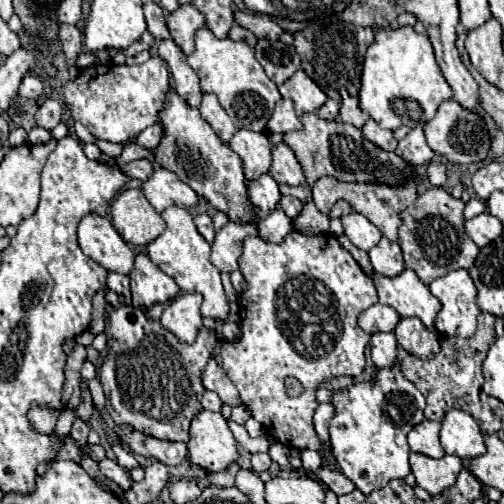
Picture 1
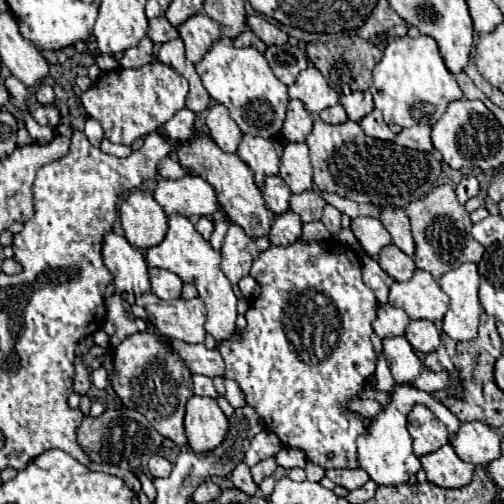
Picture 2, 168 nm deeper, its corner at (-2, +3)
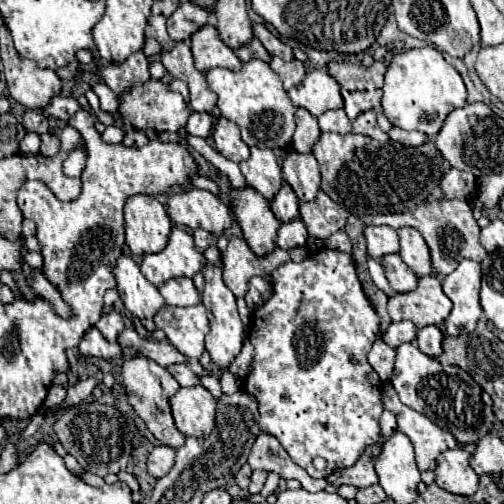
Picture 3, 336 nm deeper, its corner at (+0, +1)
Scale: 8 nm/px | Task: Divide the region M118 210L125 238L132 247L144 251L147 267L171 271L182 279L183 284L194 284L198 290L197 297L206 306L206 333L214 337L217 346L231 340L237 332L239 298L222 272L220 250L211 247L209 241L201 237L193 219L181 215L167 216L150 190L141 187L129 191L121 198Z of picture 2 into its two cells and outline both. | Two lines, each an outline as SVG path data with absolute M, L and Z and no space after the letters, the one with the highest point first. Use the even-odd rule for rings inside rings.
M133 189L121 198L119 221L128 243L144 251L159 245L168 232L168 216L150 190Z
M181 215L168 216L168 232L159 245L144 250L147 267L171 271L182 279L183 284L194 284L200 300L206 306L205 331L214 337L217 346L231 340L237 332L236 318L239 315L237 298L233 285L221 269L221 252L210 246L196 231L193 219Z

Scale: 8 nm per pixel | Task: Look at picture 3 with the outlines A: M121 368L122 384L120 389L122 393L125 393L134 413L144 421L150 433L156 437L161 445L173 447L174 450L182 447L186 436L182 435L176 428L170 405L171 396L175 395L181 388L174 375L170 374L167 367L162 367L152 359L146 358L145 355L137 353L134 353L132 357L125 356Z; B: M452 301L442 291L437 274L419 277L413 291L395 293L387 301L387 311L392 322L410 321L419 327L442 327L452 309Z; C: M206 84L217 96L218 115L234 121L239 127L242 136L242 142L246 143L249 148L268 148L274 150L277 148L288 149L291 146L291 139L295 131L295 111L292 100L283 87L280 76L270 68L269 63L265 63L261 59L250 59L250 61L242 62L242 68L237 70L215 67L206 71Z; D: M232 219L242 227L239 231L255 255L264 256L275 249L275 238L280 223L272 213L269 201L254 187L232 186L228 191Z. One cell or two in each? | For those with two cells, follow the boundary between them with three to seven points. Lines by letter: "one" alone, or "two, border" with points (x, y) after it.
A: one
B: one
C: one
D: one

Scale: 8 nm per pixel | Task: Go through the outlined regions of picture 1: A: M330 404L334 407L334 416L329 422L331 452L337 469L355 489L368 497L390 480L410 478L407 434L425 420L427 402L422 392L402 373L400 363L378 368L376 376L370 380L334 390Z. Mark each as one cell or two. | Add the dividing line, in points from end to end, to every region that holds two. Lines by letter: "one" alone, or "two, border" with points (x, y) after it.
A: one

